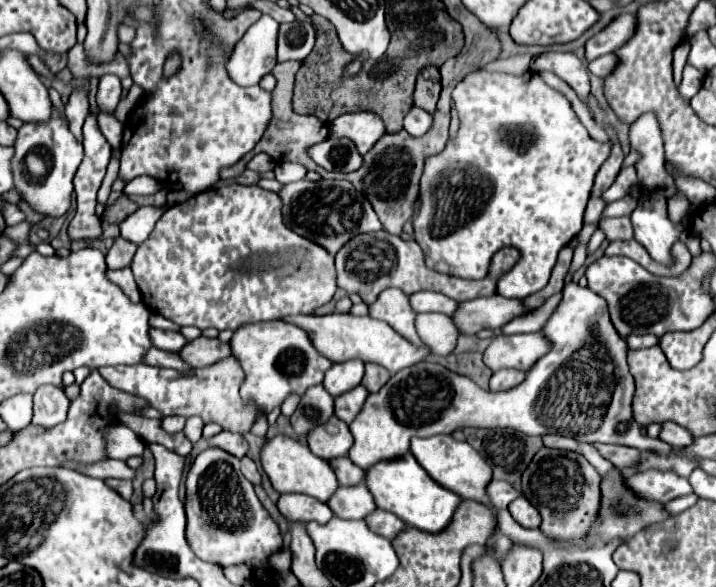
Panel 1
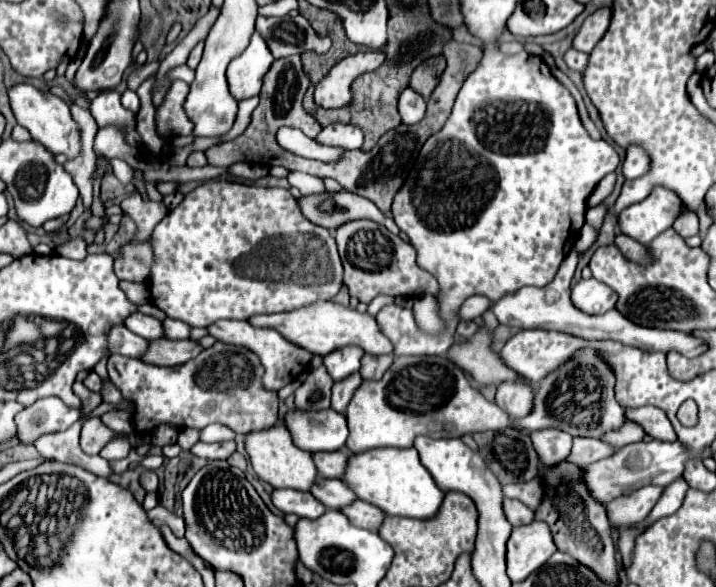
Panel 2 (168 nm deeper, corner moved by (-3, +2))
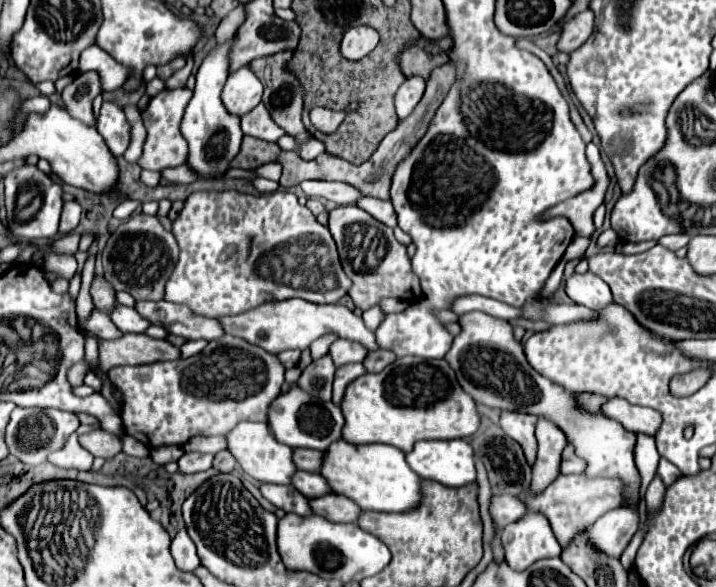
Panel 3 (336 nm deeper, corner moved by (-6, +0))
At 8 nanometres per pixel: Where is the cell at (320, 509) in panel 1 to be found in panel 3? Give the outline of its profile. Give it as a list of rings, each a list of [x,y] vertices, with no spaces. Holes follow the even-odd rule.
[[[262,483],[260,493],[264,495],[264,499],[268,499],[278,509],[284,509],[286,513],[296,513],[296,515],[308,515],[310,513],[308,499],[288,485]]]

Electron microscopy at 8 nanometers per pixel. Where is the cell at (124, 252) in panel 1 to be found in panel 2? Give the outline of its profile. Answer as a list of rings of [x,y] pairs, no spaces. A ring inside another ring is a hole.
[[[133,193],[121,201],[121,209],[125,215],[129,215],[135,225],[137,233],[133,235],[133,243],[147,241],[153,227],[167,215],[167,207],[163,201],[145,201],[139,193]]]

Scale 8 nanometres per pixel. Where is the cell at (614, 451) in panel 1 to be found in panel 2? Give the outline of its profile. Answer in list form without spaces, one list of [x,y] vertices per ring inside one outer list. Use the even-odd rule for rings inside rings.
[[[575,437],[573,439],[573,449],[567,461],[575,461],[577,465],[591,465],[595,461],[601,461],[605,457],[611,457],[617,449],[605,441],[599,439],[589,439],[589,437]]]

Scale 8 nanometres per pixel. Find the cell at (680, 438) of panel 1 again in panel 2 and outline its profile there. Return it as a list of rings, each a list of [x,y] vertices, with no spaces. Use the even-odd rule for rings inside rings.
[[[639,407],[639,409],[631,409],[631,411],[627,409],[625,413],[627,413],[627,419],[639,421],[639,425],[643,425],[643,429],[647,429],[647,435],[661,439],[661,441],[677,441],[677,433],[661,409]]]

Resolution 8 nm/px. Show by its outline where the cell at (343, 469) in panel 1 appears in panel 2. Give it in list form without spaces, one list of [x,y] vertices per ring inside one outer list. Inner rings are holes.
[[[339,449],[335,453],[313,453],[313,457],[321,477],[343,479],[347,463],[349,463],[349,453],[345,449]]]

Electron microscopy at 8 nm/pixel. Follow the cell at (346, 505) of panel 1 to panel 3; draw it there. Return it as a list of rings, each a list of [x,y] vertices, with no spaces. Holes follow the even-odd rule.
[[[296,471],[292,477],[292,487],[296,487],[304,497],[314,499],[320,495],[330,493],[328,483],[318,475],[318,473],[306,473],[306,471]]]

